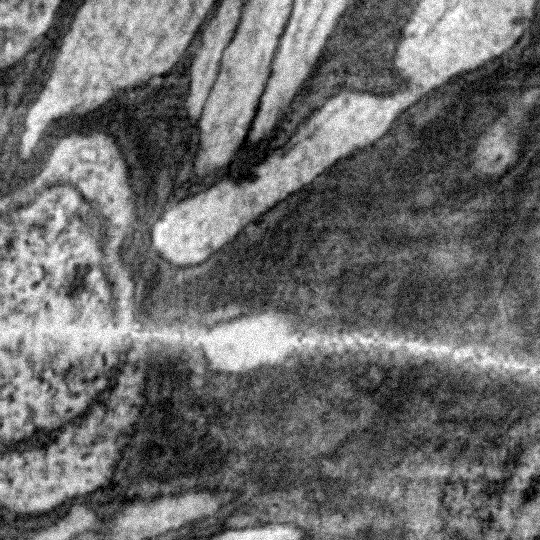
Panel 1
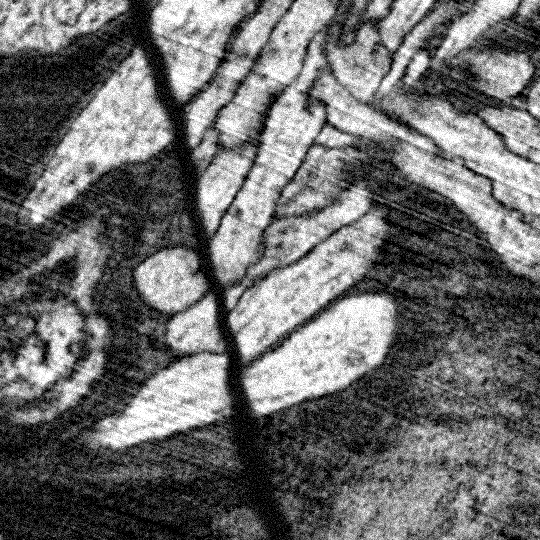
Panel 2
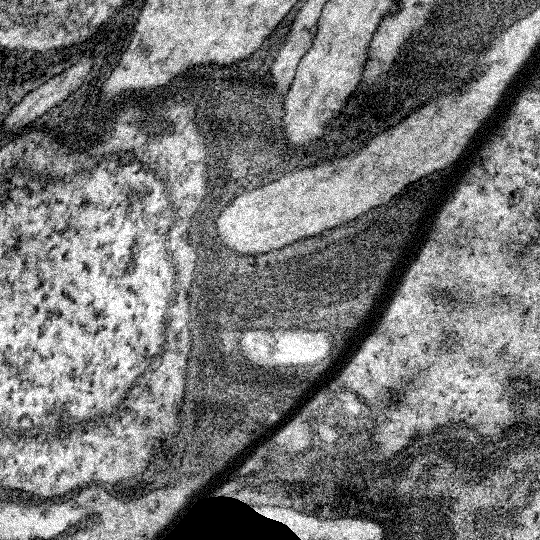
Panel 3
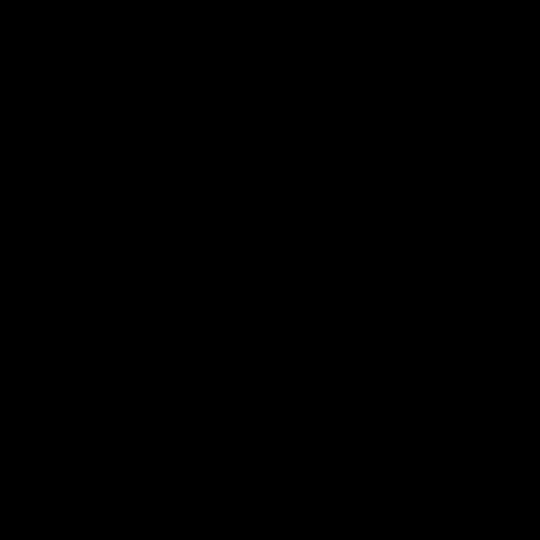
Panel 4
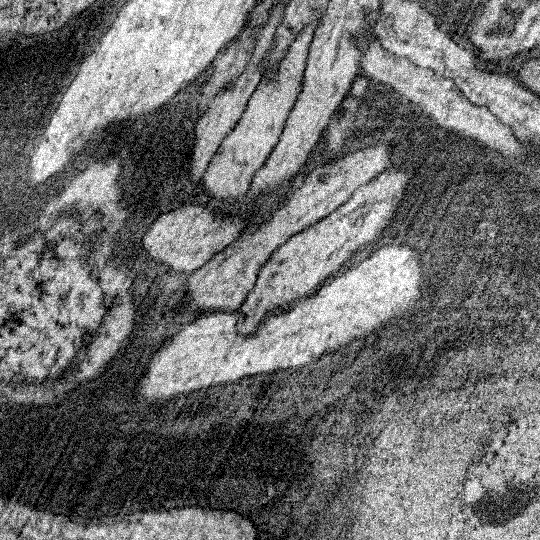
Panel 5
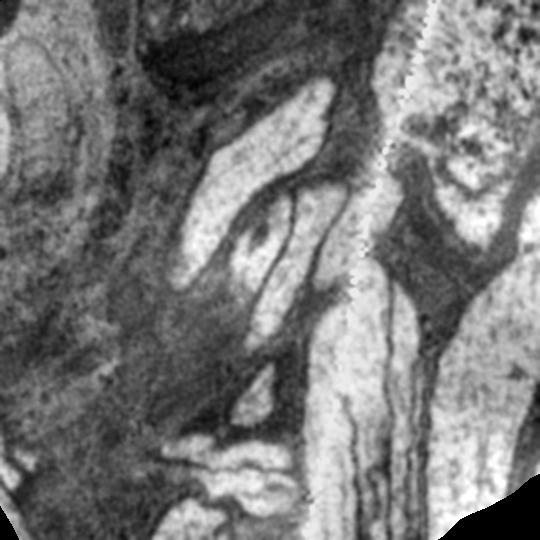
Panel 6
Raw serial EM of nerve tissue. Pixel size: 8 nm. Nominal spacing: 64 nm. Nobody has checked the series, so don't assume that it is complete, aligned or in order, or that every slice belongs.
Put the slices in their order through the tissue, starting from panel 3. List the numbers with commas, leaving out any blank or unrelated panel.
3, 1, 6, 5, 2

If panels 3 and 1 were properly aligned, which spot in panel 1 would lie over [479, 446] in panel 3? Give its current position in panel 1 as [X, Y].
[483, 439]

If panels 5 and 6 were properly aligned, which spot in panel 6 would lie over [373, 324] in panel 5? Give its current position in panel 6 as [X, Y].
[168, 218]

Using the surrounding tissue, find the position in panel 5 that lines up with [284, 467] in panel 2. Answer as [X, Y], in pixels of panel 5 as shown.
[337, 412]

